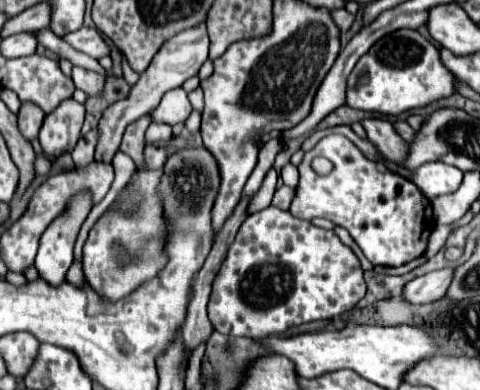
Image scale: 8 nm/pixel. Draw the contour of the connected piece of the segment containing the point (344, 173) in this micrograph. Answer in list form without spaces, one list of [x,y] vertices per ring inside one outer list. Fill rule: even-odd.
[[[326,136],[310,152],[304,154],[300,182],[296,186],[290,214],[300,220],[326,218],[350,232],[364,256],[376,266],[402,266],[420,258],[426,250],[432,232],[432,204],[404,176],[388,170],[384,164],[374,164],[348,142],[346,136]],[[324,156],[334,164],[330,174],[316,174],[312,160]]]

